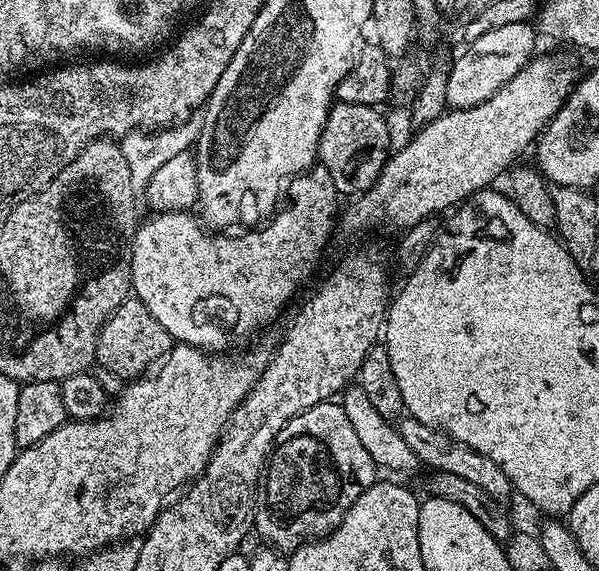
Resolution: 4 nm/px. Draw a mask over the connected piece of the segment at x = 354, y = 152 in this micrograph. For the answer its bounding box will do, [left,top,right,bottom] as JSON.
[317,102,393,197]

